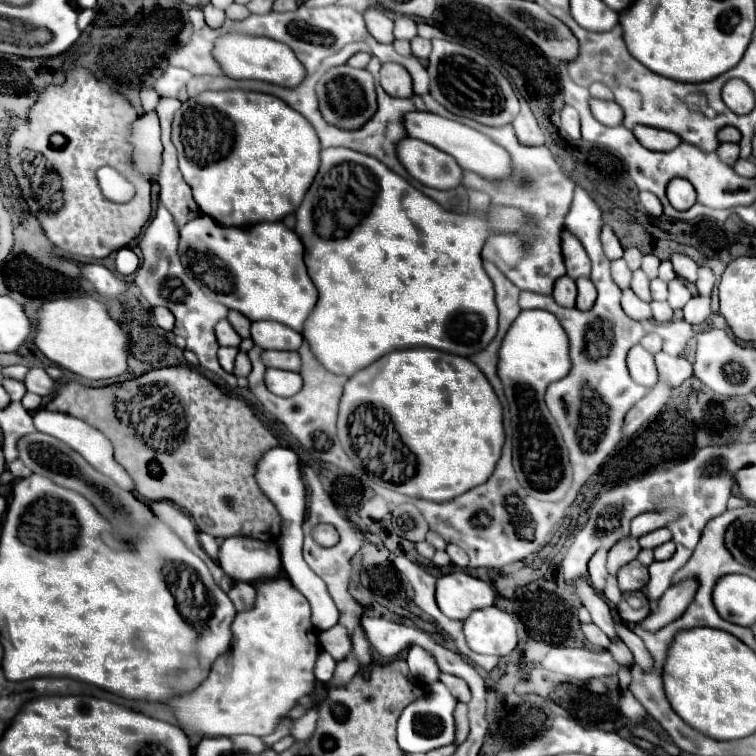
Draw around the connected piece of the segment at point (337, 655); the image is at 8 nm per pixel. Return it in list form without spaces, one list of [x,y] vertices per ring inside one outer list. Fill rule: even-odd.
[[[334,625],[332,629],[320,633],[320,645],[336,661],[342,661],[350,651],[350,637],[348,637],[346,629],[342,629],[342,625]]]

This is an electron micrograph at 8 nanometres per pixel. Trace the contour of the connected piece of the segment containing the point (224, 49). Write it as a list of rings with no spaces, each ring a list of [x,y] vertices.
[[[228,33],[226,37],[220,37],[214,47],[214,57],[222,65],[224,73],[232,79],[256,79],[274,83],[280,87],[294,89],[306,79],[306,69],[294,55],[294,51],[274,39],[266,37],[254,37],[254,35],[242,35],[242,33]]]

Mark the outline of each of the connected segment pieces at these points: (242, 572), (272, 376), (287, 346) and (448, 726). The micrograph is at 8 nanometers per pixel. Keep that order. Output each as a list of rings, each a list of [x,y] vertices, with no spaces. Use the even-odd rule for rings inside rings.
[[[228,537],[220,545],[218,557],[226,575],[236,583],[254,583],[260,577],[276,577],[280,573],[280,553],[274,543],[264,543],[248,537]],[[242,539],[242,541],[234,541]]]
[[[266,369],[266,387],[282,397],[296,395],[302,389],[302,375],[282,369]]]
[[[254,321],[252,339],[262,349],[278,351],[296,351],[304,341],[304,337],[298,331],[276,321]]]
[[[444,683],[430,685],[430,693],[424,699],[414,701],[408,705],[398,721],[398,745],[404,753],[428,753],[432,749],[450,745],[456,737],[456,725],[454,725],[454,709],[458,699],[452,697],[452,693],[446,689]]]

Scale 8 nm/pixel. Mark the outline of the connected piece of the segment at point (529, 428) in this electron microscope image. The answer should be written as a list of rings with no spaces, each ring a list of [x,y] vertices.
[[[542,309],[522,311],[502,341],[498,377],[504,383],[512,413],[512,453],[516,477],[522,489],[540,501],[560,501],[572,485],[572,467],[568,461],[568,449],[562,441],[562,433],[550,411],[542,407],[546,387],[556,379],[566,377],[570,367],[570,343],[558,317]]]

